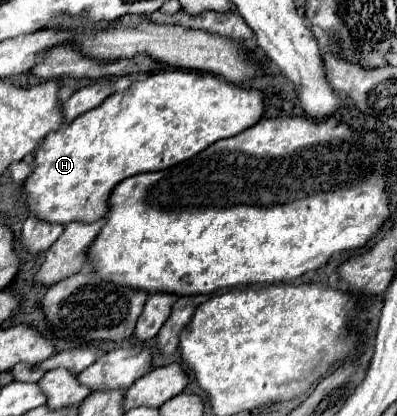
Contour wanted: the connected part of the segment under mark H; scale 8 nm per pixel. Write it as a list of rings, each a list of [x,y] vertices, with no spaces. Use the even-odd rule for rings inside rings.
[[[160,70],[150,74],[146,80],[134,82],[122,94],[114,92],[108,96],[94,112],[78,116],[70,126],[60,128],[44,138],[44,144],[36,150],[36,170],[26,178],[24,192],[28,196],[28,206],[34,216],[52,224],[70,222],[96,222],[108,212],[108,198],[116,184],[124,178],[156,172],[176,166],[214,142],[240,134],[242,130],[254,126],[264,114],[264,94],[256,88],[244,88],[240,84],[230,84],[214,74],[202,74],[194,70]]]

